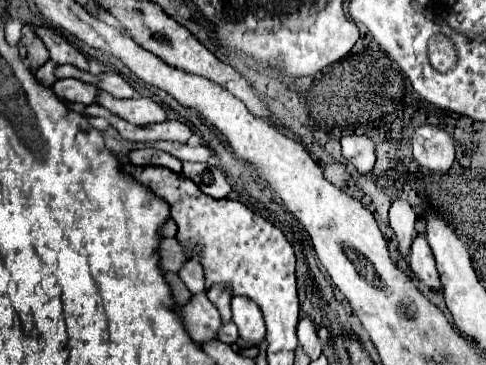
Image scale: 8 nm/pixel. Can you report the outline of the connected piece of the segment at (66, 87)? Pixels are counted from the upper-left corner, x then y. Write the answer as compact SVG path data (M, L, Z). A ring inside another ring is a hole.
M66 78L66 80L58 80L54 86L54 92L60 94L60 98L64 98L66 102L76 102L76 104L84 104L90 106L96 102L98 90L92 84L86 84L82 80L74 80L74 78Z

